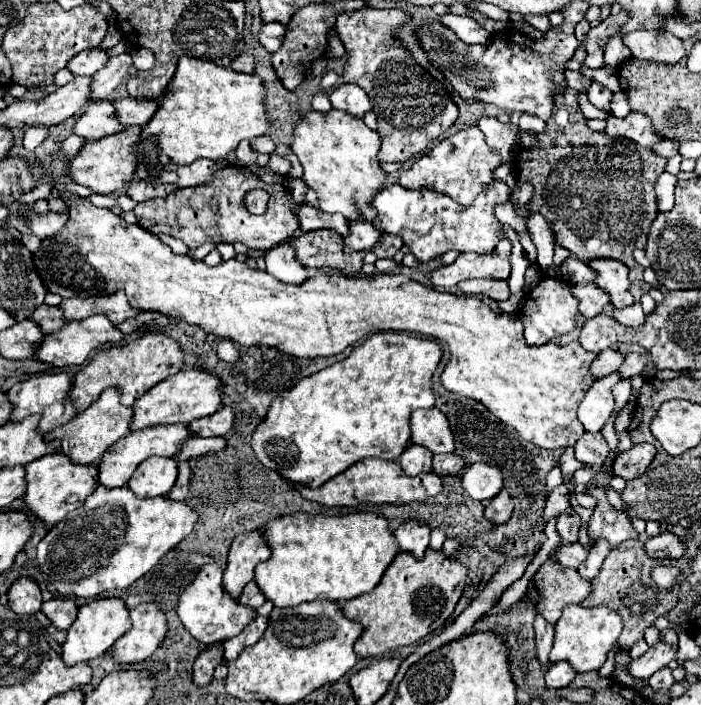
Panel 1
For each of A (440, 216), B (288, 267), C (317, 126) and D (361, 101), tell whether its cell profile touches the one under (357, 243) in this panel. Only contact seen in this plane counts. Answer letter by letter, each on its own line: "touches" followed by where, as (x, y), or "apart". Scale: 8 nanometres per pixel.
A: touches (376, 228)
B: apart
C: touches (361, 220)
D: apart

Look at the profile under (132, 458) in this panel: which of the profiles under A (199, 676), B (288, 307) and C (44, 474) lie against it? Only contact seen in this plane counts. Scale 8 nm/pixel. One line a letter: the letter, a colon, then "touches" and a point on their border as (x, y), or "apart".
A: apart
B: apart
C: touches (97, 475)

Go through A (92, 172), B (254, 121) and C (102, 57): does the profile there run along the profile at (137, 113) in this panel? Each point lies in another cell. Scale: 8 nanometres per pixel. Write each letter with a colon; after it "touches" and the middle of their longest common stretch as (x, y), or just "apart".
A: touches (134, 124)
B: touches (153, 115)
C: apart

